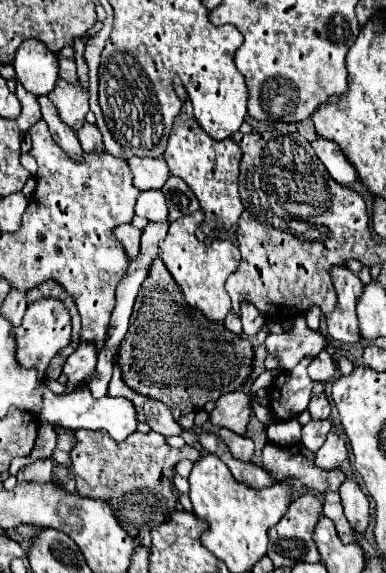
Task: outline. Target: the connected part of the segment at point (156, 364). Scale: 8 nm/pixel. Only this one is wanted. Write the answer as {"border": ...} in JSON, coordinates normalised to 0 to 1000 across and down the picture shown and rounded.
{"border":[[[404,450],[383,475],[383,485],[363,499],[363,510],[337,551],[337,572],[326,579],[326,590],[316,593],[311,639],[316,639],[321,667],[342,681],[358,681],[363,688],[389,691],[399,698],[415,698],[435,712],[461,709],[472,723],[487,723],[487,719],[503,719],[503,712],[518,716],[544,698],[565,698],[570,691],[617,681],[653,653],[653,632],[658,632],[658,607],[648,590],[596,583],[575,569],[575,562],[549,562],[523,545],[497,541],[482,531],[466,499],[430,471],[425,457]]]}

